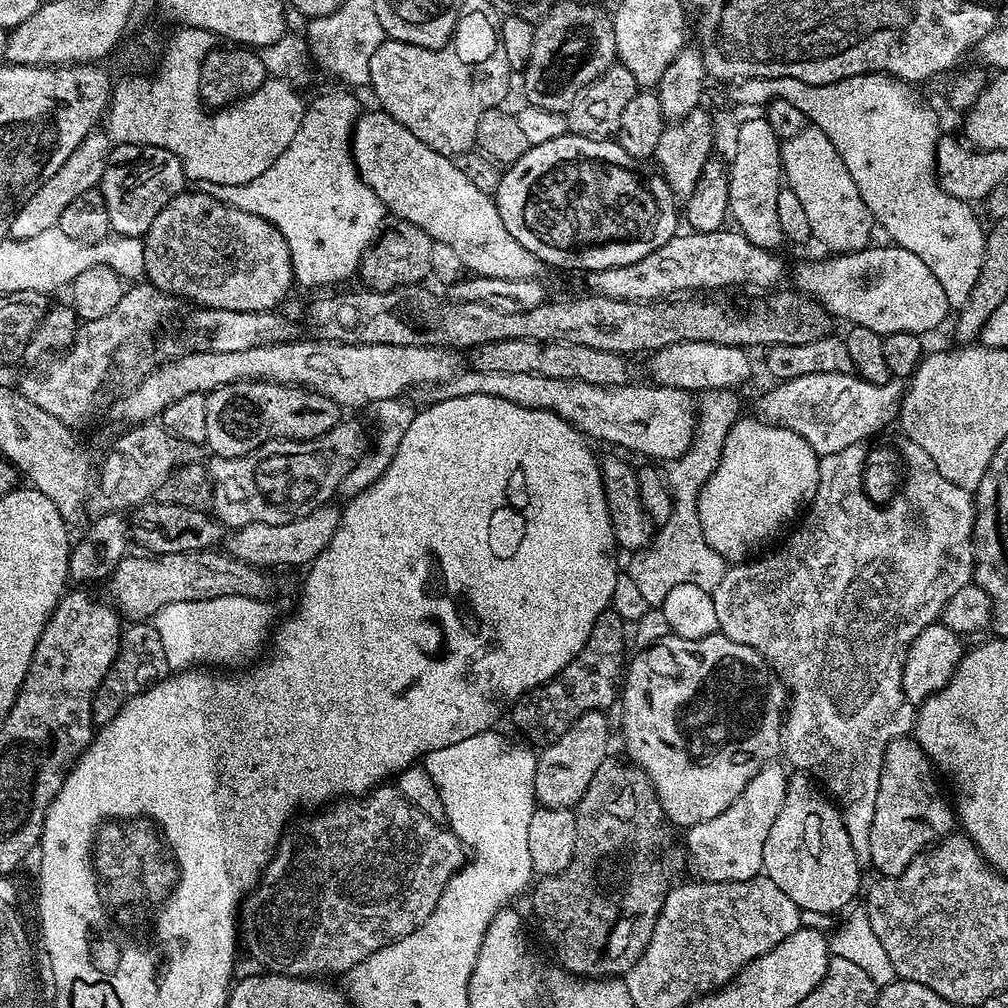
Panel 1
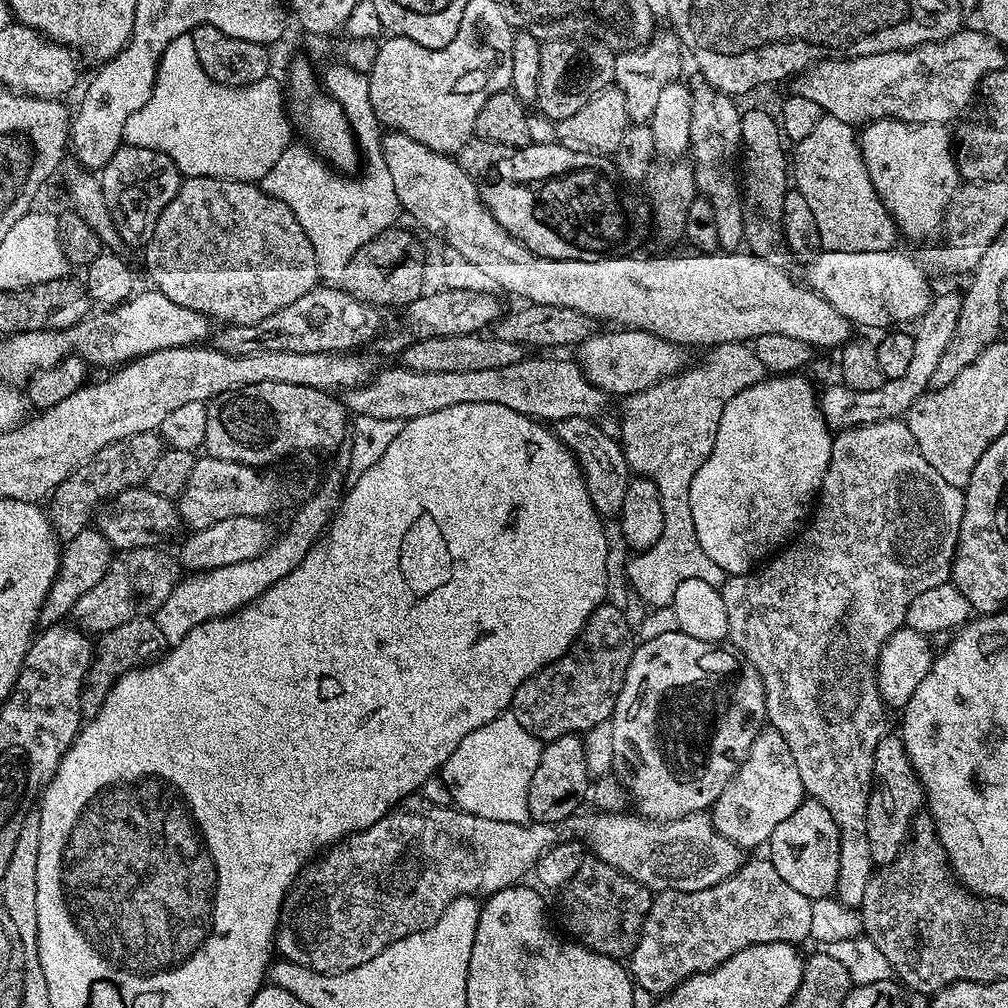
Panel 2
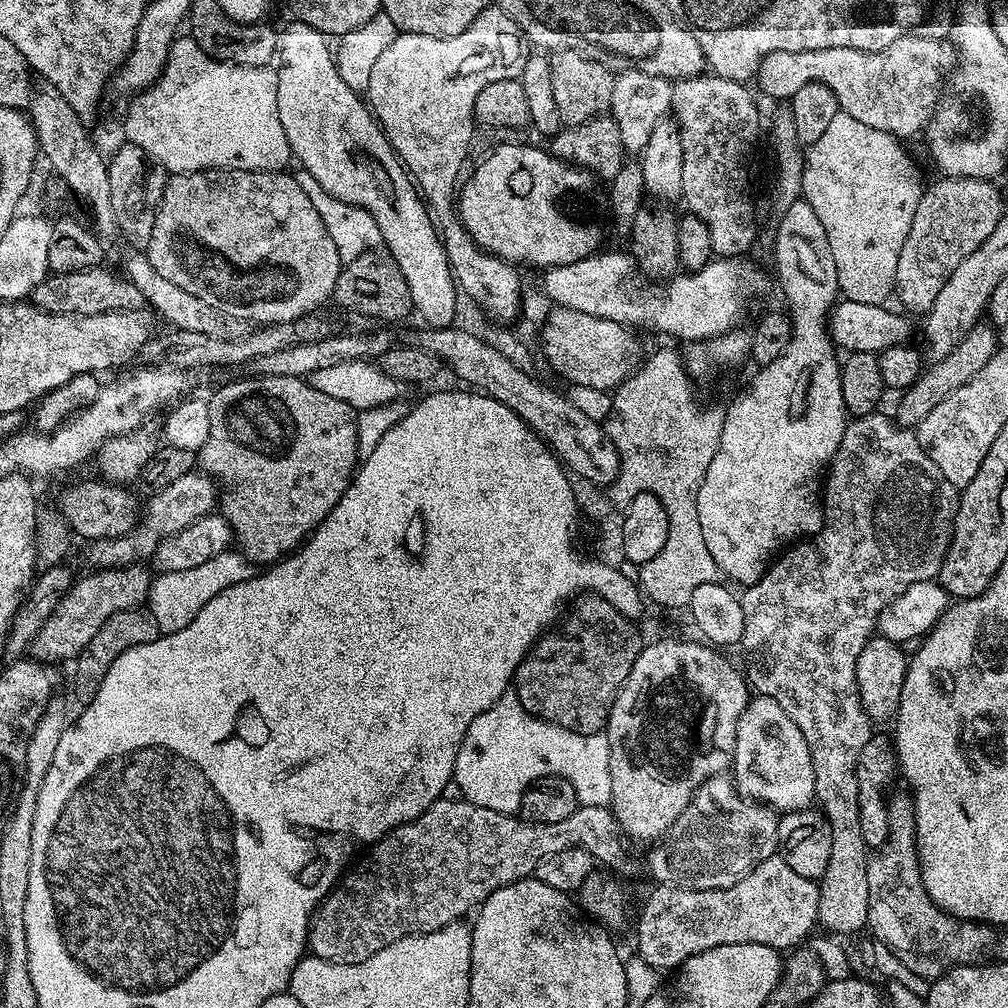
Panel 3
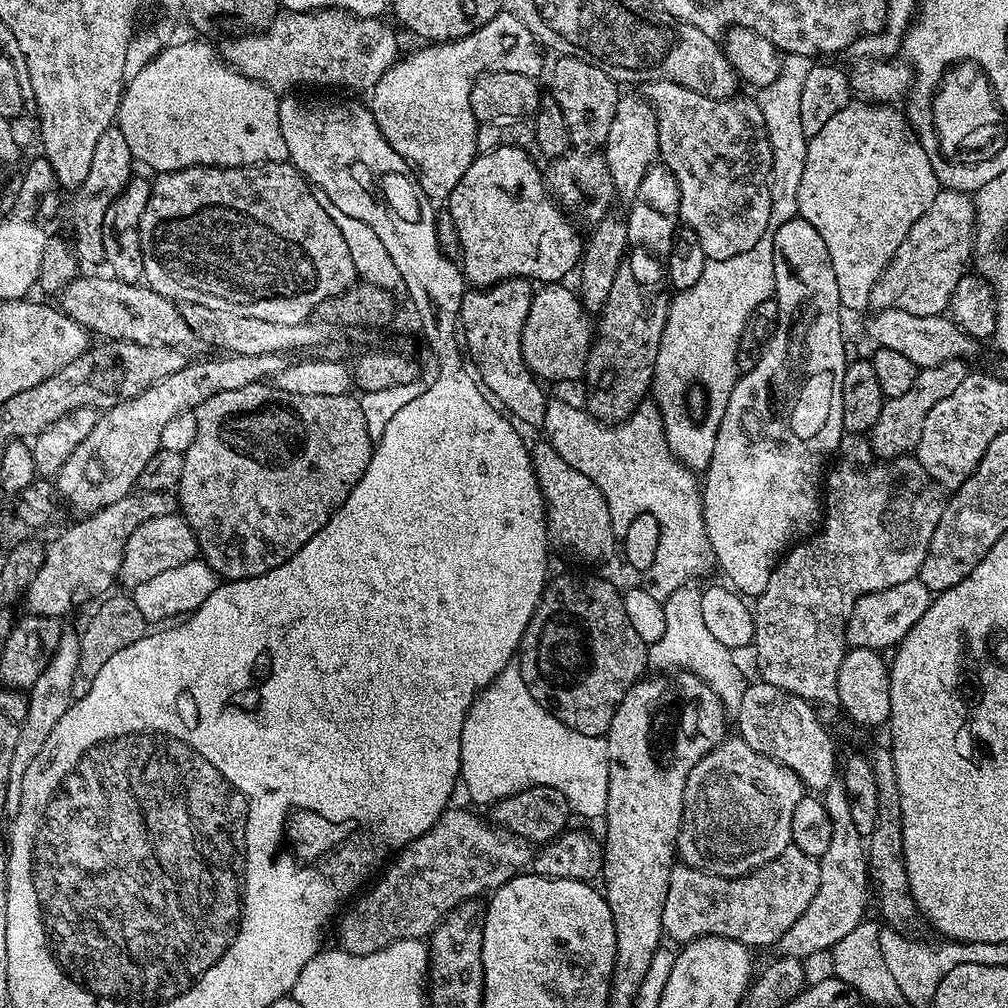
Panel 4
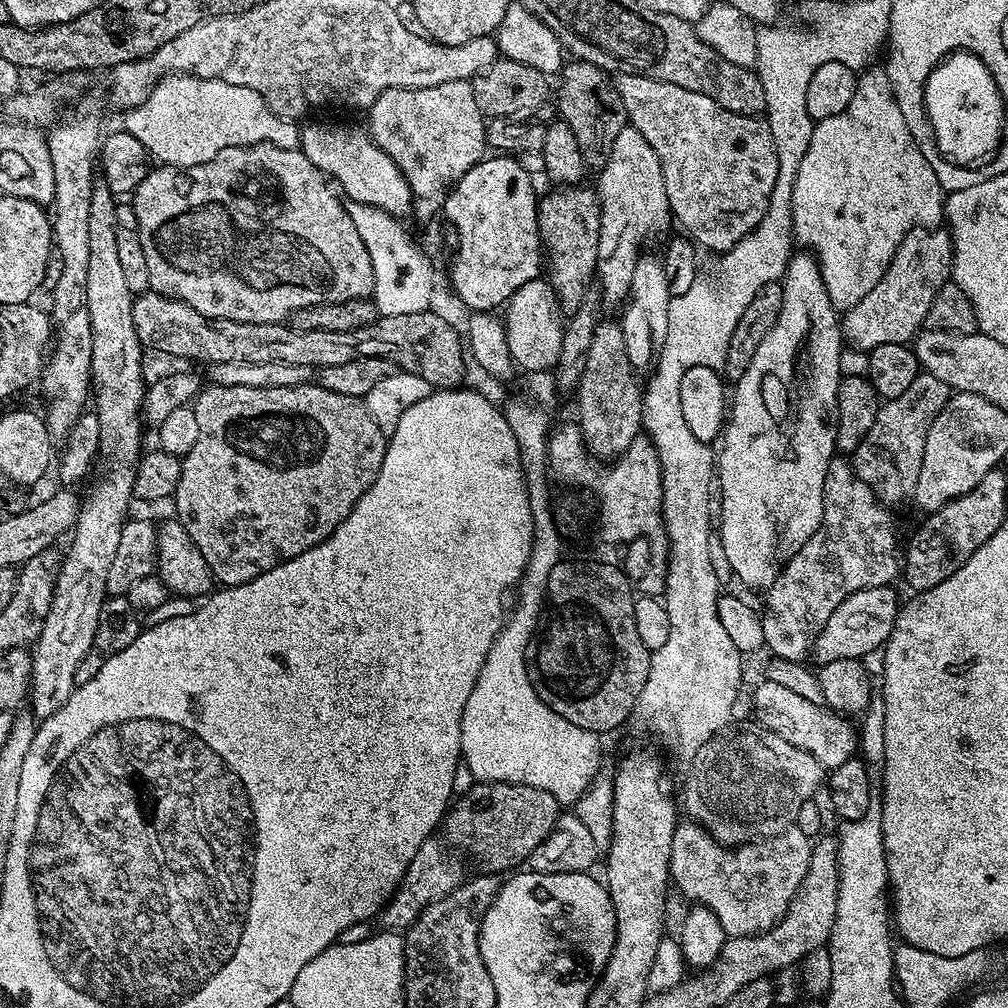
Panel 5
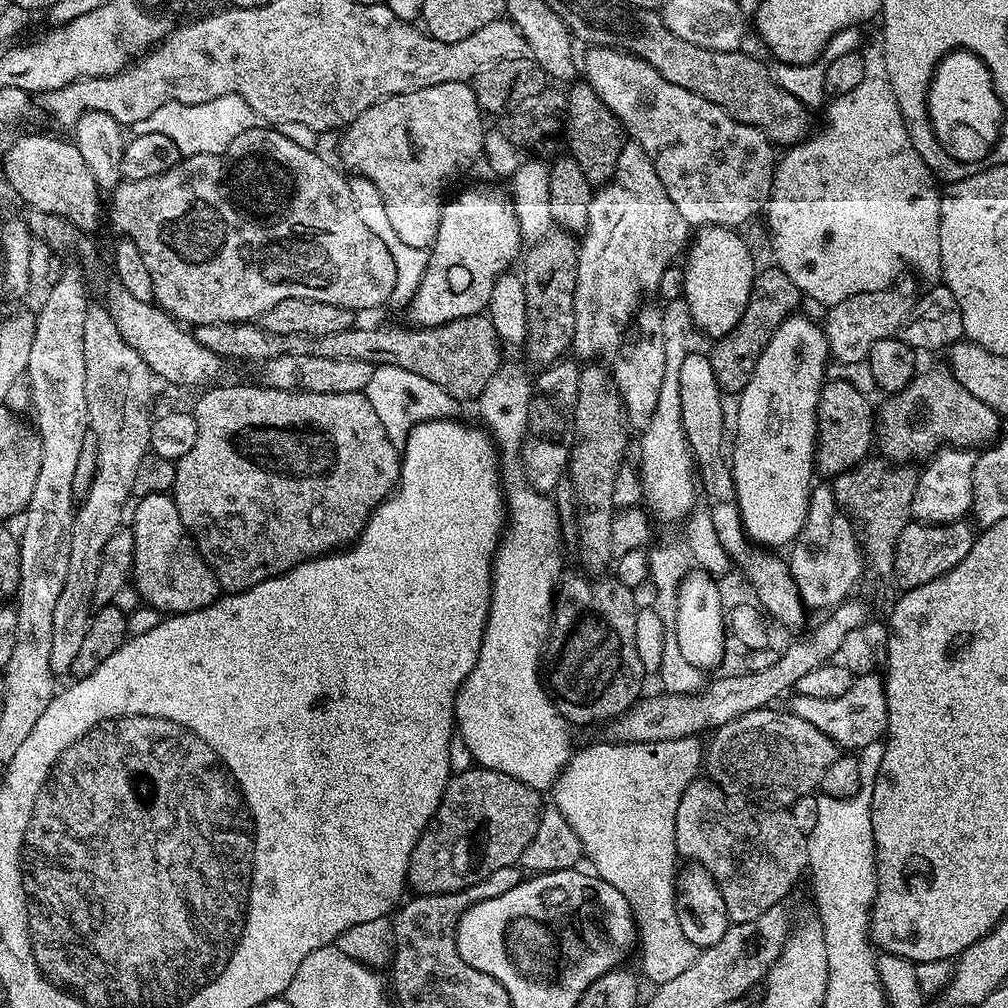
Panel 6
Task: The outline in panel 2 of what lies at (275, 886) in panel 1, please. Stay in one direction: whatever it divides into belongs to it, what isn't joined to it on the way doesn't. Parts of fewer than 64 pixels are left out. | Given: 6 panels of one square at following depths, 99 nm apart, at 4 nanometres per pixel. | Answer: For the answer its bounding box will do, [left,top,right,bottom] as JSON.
[274,794,741,972]

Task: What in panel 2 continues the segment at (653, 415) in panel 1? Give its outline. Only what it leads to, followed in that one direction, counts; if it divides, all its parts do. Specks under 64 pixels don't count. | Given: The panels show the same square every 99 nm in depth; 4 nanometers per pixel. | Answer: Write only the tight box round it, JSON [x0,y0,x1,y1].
[342,354,606,422]

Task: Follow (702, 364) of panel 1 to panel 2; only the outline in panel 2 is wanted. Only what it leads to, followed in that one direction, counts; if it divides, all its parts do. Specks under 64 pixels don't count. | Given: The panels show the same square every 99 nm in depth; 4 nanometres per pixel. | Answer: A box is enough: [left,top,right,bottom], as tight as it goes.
[578,330,685,398]

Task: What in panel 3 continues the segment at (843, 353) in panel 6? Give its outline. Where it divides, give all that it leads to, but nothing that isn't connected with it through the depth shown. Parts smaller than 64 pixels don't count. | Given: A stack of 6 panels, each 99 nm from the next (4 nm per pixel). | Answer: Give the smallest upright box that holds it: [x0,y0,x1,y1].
[895,176,1006,314]

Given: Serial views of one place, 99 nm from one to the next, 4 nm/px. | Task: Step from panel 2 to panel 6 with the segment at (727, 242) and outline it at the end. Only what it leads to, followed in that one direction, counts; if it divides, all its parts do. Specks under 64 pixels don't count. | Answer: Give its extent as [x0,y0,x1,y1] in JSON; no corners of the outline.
[582,48,778,229]

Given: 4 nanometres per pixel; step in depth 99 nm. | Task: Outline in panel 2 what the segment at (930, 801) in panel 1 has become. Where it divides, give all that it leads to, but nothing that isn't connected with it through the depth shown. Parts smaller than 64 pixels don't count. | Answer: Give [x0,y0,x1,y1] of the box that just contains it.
[866,734,925,866]

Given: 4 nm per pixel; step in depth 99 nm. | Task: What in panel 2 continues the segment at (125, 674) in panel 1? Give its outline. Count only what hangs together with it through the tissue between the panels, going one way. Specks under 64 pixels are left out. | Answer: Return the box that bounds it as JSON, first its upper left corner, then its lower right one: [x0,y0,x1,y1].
[80,616,166,718]

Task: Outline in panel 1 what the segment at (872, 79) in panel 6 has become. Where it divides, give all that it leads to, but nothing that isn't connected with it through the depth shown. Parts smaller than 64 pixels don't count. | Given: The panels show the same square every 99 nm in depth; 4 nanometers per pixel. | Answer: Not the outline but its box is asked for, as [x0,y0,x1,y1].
[780,126,874,254]

